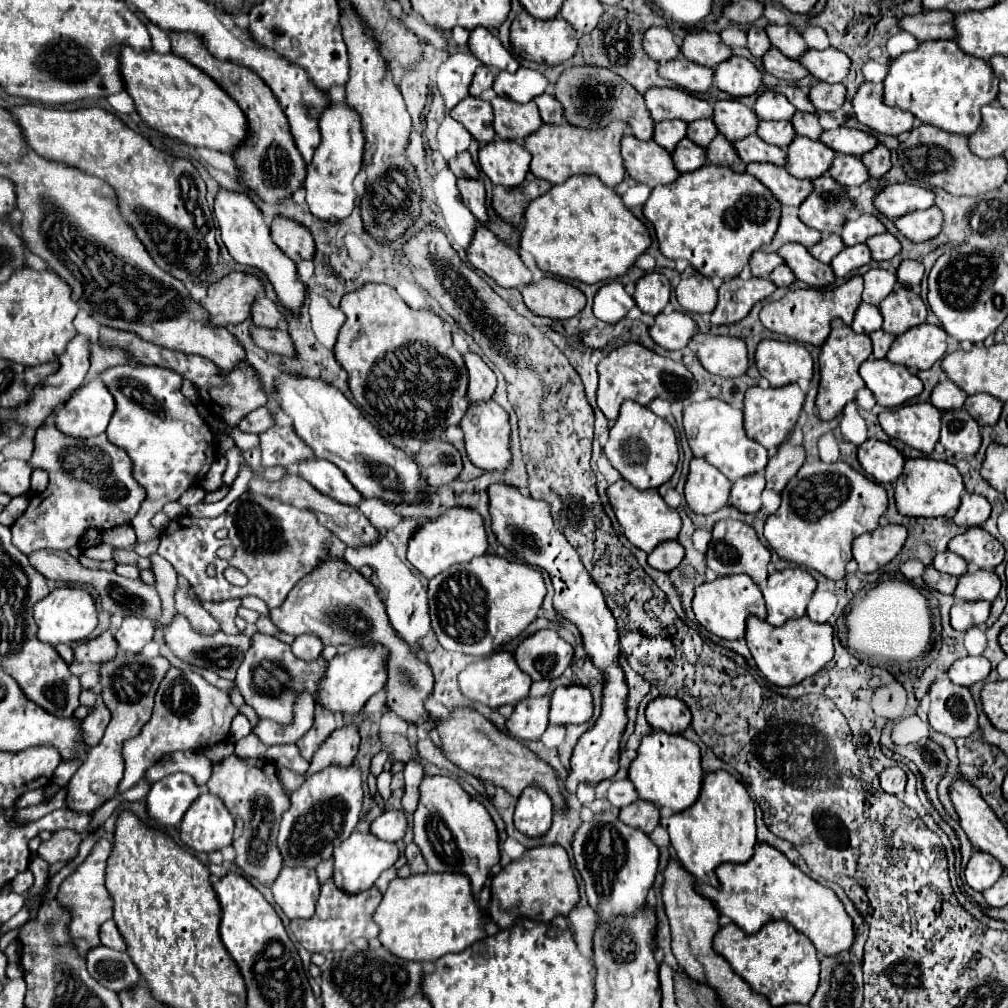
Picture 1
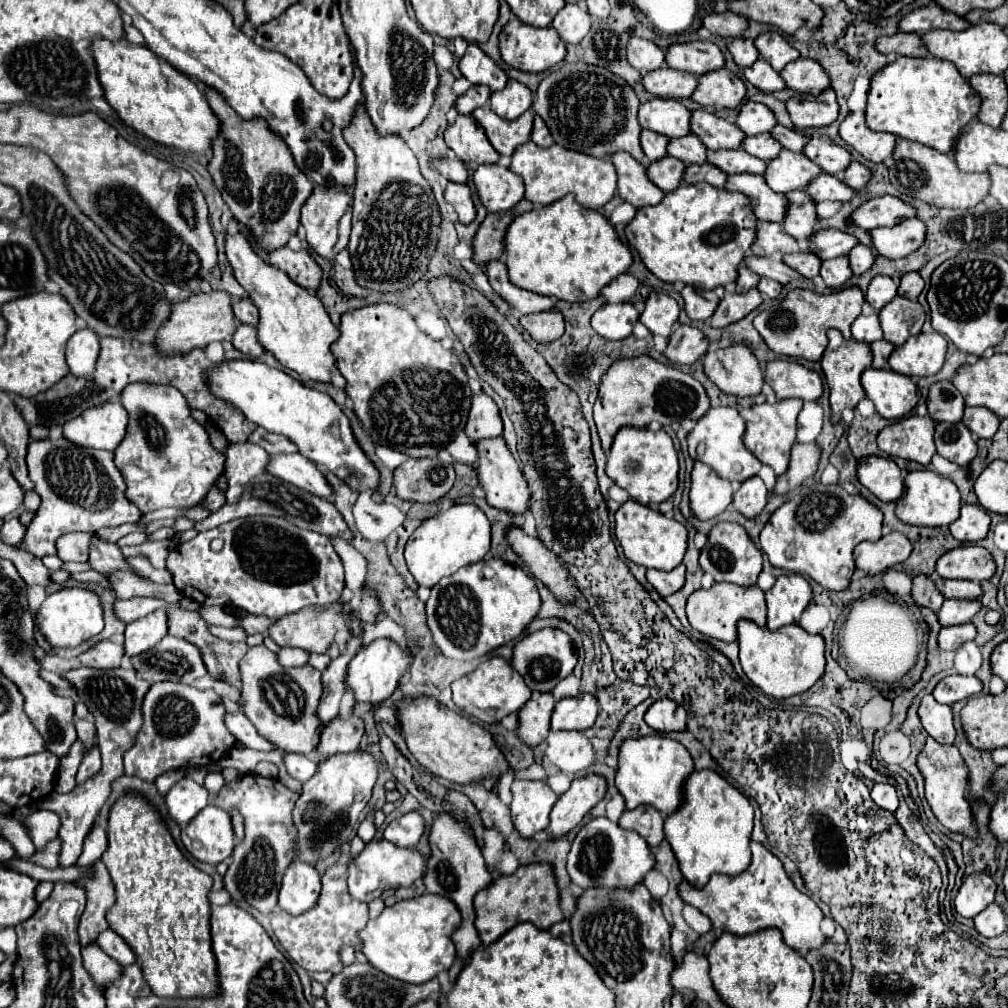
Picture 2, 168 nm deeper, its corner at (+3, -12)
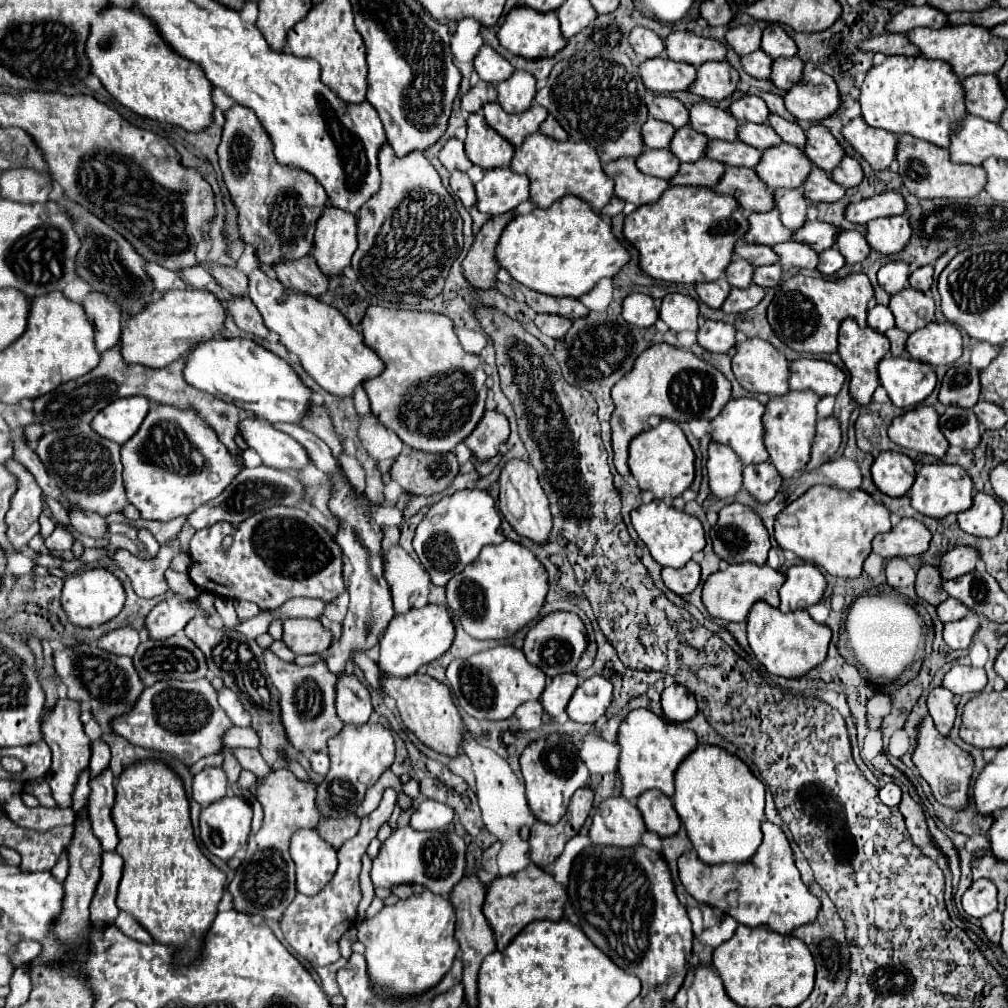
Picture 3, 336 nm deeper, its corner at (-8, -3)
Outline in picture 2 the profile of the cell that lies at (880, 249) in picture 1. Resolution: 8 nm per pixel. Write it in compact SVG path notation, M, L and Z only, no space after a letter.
M858 244L856 248L852 248L850 254L848 254L848 258L850 258L850 268L852 268L852 272L856 276L864 274L866 270L870 270L874 266L874 254L872 254L872 250L868 246L862 246L862 244Z

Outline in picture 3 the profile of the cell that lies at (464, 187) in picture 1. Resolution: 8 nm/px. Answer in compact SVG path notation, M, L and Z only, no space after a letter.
M453 171L451 179L449 179L451 191L461 199L461 203L469 209L475 205L475 187L471 183L471 179L467 177L467 173L461 171Z

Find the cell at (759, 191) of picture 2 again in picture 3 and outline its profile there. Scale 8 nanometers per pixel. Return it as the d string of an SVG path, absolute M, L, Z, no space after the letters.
M725 167L721 183L713 191L721 195L735 195L747 211L771 211L775 207L769 187L753 169L747 167Z

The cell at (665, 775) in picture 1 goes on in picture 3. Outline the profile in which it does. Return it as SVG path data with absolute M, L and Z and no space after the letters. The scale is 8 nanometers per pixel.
M633 709L621 721L617 731L619 743L619 777L621 777L621 795L625 799L637 799L649 789L659 789L667 797L675 793L675 771L681 761L699 745L697 735L691 729L669 725L669 721L653 715L649 709Z

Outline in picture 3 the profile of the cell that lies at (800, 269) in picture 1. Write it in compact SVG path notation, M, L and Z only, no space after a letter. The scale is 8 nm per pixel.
M737 241L735 243L735 253L739 257L743 257L745 261L749 261L751 265L771 265L771 263L777 263L777 255L773 253L771 247L765 247L765 245L749 245L745 241Z

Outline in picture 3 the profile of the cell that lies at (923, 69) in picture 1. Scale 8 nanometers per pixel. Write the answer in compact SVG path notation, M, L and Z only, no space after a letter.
M887 57L879 67L871 67L859 87L861 117L869 127L885 129L893 135L913 135L937 147L949 147L949 133L965 117L965 91L959 77L947 63L923 57Z

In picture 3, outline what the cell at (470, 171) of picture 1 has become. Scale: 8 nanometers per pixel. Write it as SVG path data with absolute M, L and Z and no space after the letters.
M449 139L449 141L445 143L445 147L441 149L441 153L439 153L439 159L441 159L441 163L443 163L449 171L453 171L453 169L467 171L467 169L471 169L471 165L473 165L473 163L467 159L467 155L465 155L463 141L459 141L459 139Z

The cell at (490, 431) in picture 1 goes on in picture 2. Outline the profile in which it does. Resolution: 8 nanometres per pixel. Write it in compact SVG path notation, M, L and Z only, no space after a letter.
M498 436L494 440L480 440L476 444L476 450L478 450L476 474L478 474L482 490L486 492L488 504L494 508L500 508L500 510L510 510L514 514L522 514L528 508L530 492L528 492L528 484L526 484L522 472L518 470L520 466L514 460L504 436Z

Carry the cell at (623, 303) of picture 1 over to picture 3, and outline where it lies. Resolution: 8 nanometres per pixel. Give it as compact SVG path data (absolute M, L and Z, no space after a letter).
M631 293L623 301L623 319L637 327L651 327L659 319L655 299L643 293Z

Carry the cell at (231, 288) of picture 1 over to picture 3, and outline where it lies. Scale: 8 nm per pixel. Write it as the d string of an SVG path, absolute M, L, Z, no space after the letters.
M183 289L167 291L161 299L145 305L145 311L139 311L133 317L127 317L127 327L121 335L121 355L129 365L145 365L151 369L161 369L189 349L199 345L205 339L211 339L223 329L225 309L221 301L209 291Z

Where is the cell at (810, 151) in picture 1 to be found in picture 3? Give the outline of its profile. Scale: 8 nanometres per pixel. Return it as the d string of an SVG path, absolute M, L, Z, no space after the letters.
M779 143L769 147L769 151L763 151L763 159L755 167L755 173L761 181L765 181L765 185L769 185L769 189L795 189L805 183L811 167L813 163L801 149Z

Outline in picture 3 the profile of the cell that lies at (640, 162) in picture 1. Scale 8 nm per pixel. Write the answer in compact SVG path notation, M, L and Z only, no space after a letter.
M633 157L617 159L613 163L607 163L603 167L605 173L609 173L609 179L615 183L615 195L623 201L631 201L635 205L647 205L661 197L661 193L669 187L665 179L657 179L651 175L641 173L635 167Z

